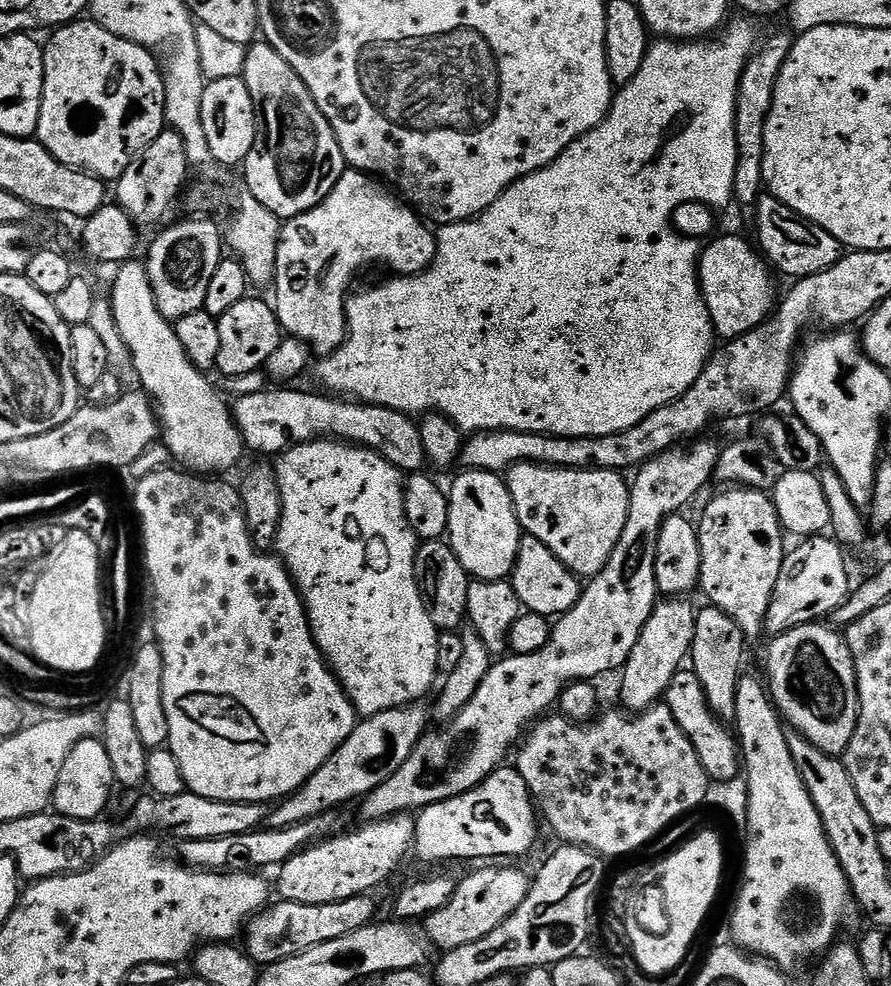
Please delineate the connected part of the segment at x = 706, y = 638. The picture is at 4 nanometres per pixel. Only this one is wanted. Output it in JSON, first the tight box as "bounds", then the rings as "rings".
{"bounds":[690,606,744,722],"rings":[[[711,606],[701,607],[696,614],[694,626],[694,642],[690,653],[691,671],[698,674],[698,682],[702,682],[702,690],[706,690],[706,698],[712,713],[719,716],[725,722],[737,719],[736,691],[740,688],[740,667],[744,664],[744,632],[720,608]]]}

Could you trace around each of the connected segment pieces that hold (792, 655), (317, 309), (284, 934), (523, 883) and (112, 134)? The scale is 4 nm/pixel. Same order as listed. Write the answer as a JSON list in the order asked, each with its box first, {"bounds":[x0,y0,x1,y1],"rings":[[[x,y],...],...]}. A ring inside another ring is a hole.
[{"bounds":[768,622,860,757],"rings":[[[824,622],[800,625],[775,637],[768,648],[771,703],[791,731],[799,732],[818,750],[843,757],[860,717],[854,658],[847,639]]]},{"bounds":[274,170,436,357],"rings":[[[346,170],[342,178],[338,178],[334,190],[330,190],[330,194],[326,194],[326,198],[314,206],[314,210],[306,210],[306,214],[283,221],[274,277],[274,307],[280,327],[291,339],[306,342],[317,357],[329,356],[344,341],[346,301],[350,296],[348,287],[363,268],[381,264],[392,271],[389,273],[415,276],[426,271],[435,256],[436,232],[421,219],[415,208],[369,173]]]},{"bounds":[242,895,376,966],"rings":[[[371,895],[355,896],[342,902],[330,902],[310,906],[289,900],[280,900],[256,913],[246,925],[242,936],[242,947],[250,959],[258,966],[276,964],[299,952],[317,948],[319,944],[342,938],[359,928],[373,923],[376,904]],[[273,907],[273,908],[272,908]],[[244,940],[244,941],[243,941]]]},{"bounds":[422,868,530,953],"rings":[[[480,868],[463,881],[457,883],[450,902],[422,921],[422,932],[433,949],[441,953],[454,950],[458,946],[470,946],[478,938],[486,938],[490,930],[498,930],[526,898],[530,887],[530,876],[520,868]]]},{"bounds":[36,18,166,182],"rings":[[[77,18],[51,33],[43,45],[44,85],[36,136],[58,162],[91,172],[105,182],[116,182],[133,159],[166,128],[164,78],[157,57],[141,44],[110,34],[91,18]]]}]

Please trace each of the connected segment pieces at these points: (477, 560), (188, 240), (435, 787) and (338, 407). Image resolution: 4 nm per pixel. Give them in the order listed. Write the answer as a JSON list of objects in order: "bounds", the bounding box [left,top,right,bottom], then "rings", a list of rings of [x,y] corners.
[{"bounds":[446,470,522,580],"rings":[[[464,470],[461,473],[461,476],[452,484],[452,492],[450,488],[447,493],[448,531],[446,539],[451,544],[454,554],[458,554],[458,562],[462,562],[469,577],[477,580],[508,580],[518,558],[522,529],[505,477],[494,472]]]},{"bounds":[146,219,226,322],"rings":[[[200,219],[204,220],[184,220],[181,224],[170,225],[153,242],[152,249],[148,252],[146,267],[150,286],[154,290],[158,310],[170,322],[203,309],[210,278],[214,278],[214,270],[218,270],[226,252],[225,237],[222,235],[222,228],[212,221],[215,219]]]},{"bounds":[359,439,722,822],"rings":[[[693,439],[687,446],[674,447],[640,465],[635,473],[636,481],[633,479],[628,489],[626,526],[622,530],[622,538],[618,538],[618,546],[614,546],[614,554],[610,554],[603,570],[587,581],[576,605],[551,625],[546,646],[542,646],[542,650],[534,654],[508,654],[497,659],[486,678],[482,678],[482,686],[478,686],[474,698],[466,702],[462,711],[447,721],[441,727],[444,728],[441,732],[425,732],[418,746],[414,746],[410,758],[406,758],[406,762],[402,762],[402,766],[398,766],[398,770],[390,774],[386,782],[382,782],[382,786],[375,788],[369,796],[363,797],[359,805],[361,821],[371,822],[401,814],[416,814],[431,804],[466,794],[501,767],[503,760],[500,759],[507,754],[508,747],[512,743],[515,745],[525,729],[537,718],[543,717],[551,704],[553,707],[559,701],[560,692],[566,685],[573,684],[576,680],[595,681],[595,676],[600,676],[611,668],[623,669],[624,663],[630,658],[630,650],[634,650],[634,642],[638,642],[638,634],[642,634],[642,626],[646,626],[658,603],[654,574],[658,534],[666,521],[683,513],[684,507],[707,486],[708,479],[711,481],[715,477],[716,463],[722,448],[714,441],[704,439]]]},{"bounds":[231,386,425,474],"rings":[[[268,386],[254,394],[235,397],[231,405],[232,417],[236,419],[249,453],[261,452],[275,458],[287,448],[304,444],[307,440],[331,438],[377,452],[404,474],[416,474],[423,469],[420,467],[425,467],[422,434],[417,421],[409,413],[377,404],[353,402],[332,394],[319,396],[316,392],[299,392],[292,388],[296,386],[276,387],[280,388]]]}]

